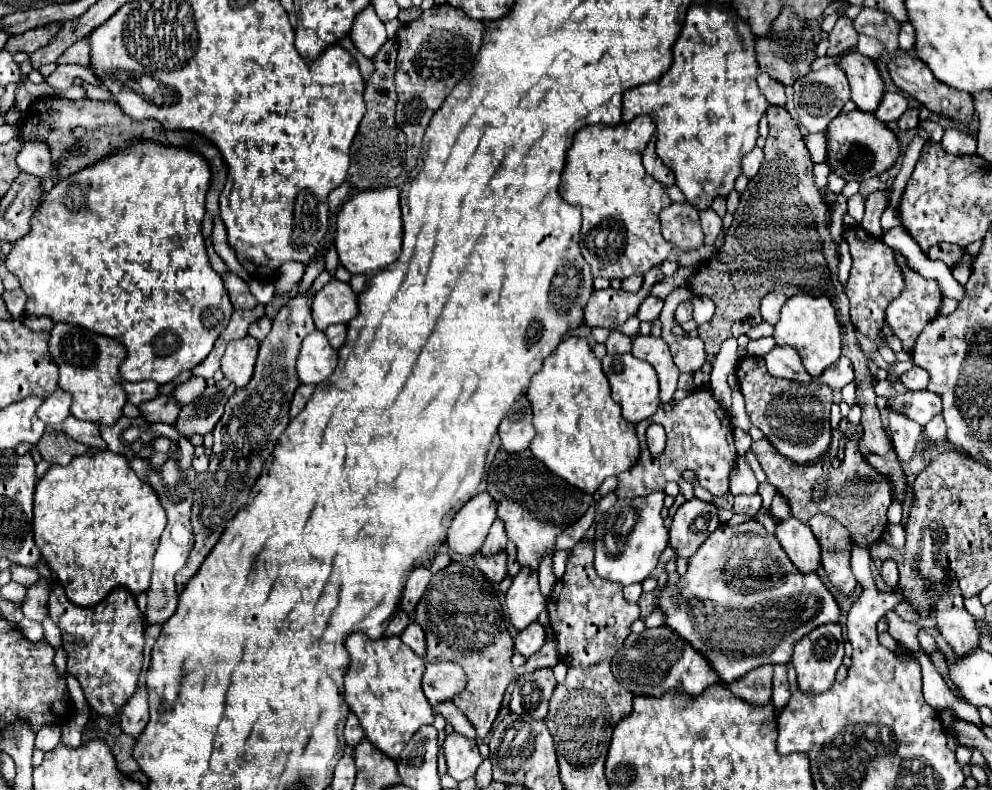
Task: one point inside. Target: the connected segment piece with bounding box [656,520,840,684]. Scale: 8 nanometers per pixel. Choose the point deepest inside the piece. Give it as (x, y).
(741, 603)

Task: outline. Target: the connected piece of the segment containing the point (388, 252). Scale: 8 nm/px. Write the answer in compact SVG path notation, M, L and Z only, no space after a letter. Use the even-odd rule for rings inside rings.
M398 188L364 190L342 204L336 216L334 248L350 274L372 274L396 262L402 250L402 214Z

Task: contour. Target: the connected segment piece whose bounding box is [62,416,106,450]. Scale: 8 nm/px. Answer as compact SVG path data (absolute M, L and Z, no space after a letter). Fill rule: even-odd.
M70 416L70 418L66 418L62 422L62 430L70 438L74 438L76 442L82 442L82 444L86 444L90 448L100 448L100 450L106 448L104 440L102 440L102 436L98 432L98 424L94 424L94 422L86 422L86 420L78 420L78 418Z

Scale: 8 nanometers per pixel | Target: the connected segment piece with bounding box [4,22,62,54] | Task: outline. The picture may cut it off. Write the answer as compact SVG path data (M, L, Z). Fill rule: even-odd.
M54 22L54 24L48 24L48 26L40 26L36 30L28 30L24 34L16 34L16 36L10 36L8 42L6 42L6 50L10 54L16 54L16 52L26 52L26 54L32 54L36 52L38 48L46 46L48 40L52 36L56 36L56 32L60 30L60 22Z

